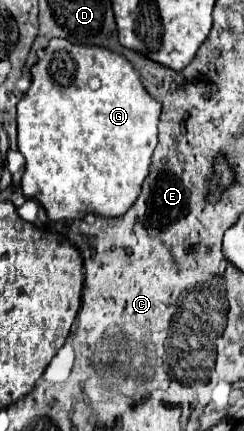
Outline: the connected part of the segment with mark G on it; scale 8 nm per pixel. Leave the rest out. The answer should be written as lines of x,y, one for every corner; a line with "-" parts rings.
53,38
49,42
49,46
45,48
43,58
31,68
31,76
33,76
31,88
21,98
21,102
17,104
17,126
19,126
17,128
17,134
19,134
17,140
19,140
19,152
25,156
25,172
21,178
21,190
23,190
25,198
37,200
45,208
47,218
53,222
79,220
85,214
99,214
105,218
123,216
131,208
131,204
139,198
141,184
149,174
151,156
153,156
153,150
157,146
157,122
159,122
159,114
161,114
161,104
147,94
147,90
141,84
139,72
133,68
131,62
127,62
121,54
115,54
115,52
101,48
101,46
77,46
77,44
71,44
69,40

